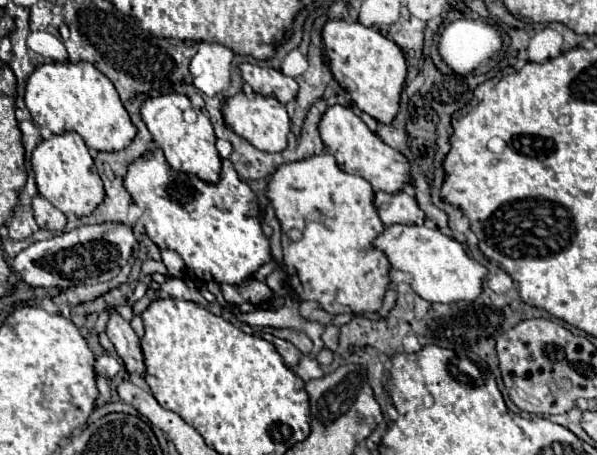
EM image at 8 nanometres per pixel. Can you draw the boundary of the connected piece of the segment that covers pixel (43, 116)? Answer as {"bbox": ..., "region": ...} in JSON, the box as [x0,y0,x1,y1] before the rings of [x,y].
{"bbox":[25,63,137,151],"region":[[[91,63],[39,65],[27,81],[25,103],[39,127],[47,127],[55,135],[75,131],[85,139],[87,147],[95,151],[121,151],[137,135],[137,127],[131,123],[117,89]]]}

